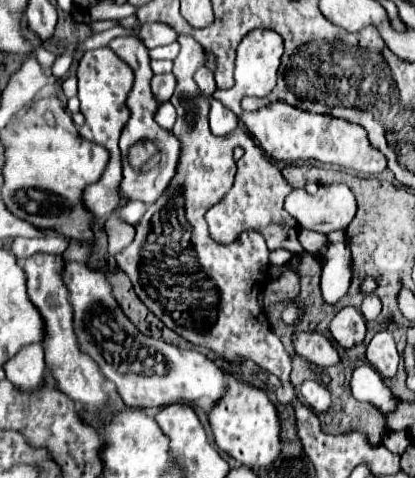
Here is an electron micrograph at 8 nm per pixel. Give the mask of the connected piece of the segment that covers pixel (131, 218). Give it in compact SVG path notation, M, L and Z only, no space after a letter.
M130 202L130 204L124 204L118 208L120 220L124 220L126 224L130 224L134 228L140 222L140 218L144 216L144 212L146 212L146 204L142 204L142 202Z

